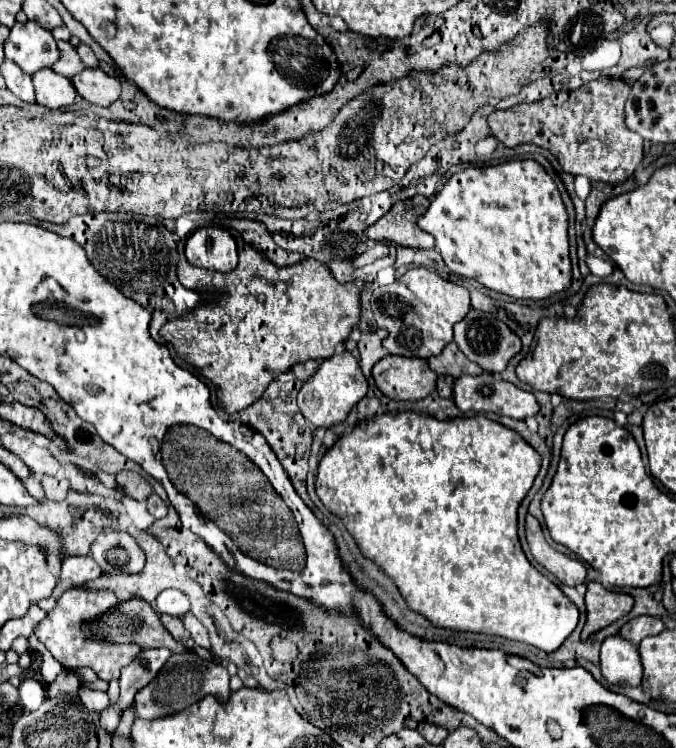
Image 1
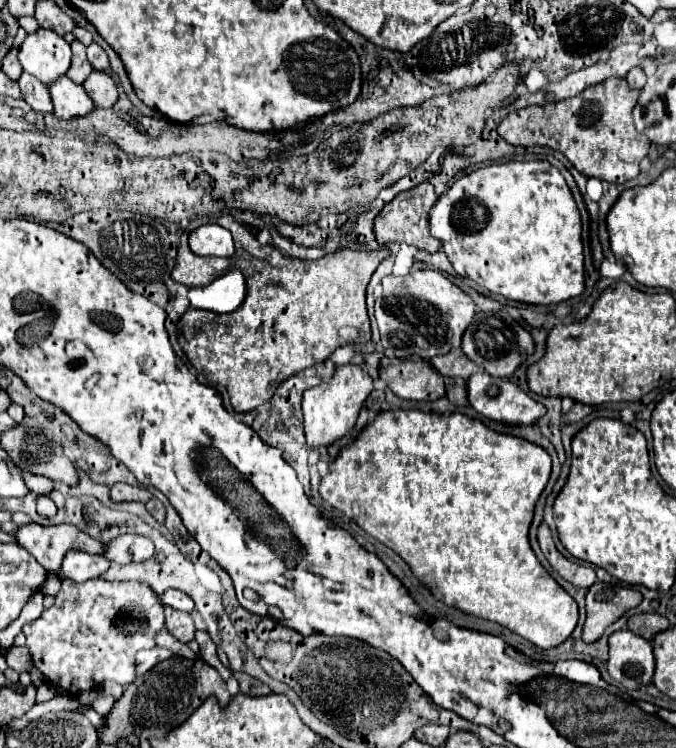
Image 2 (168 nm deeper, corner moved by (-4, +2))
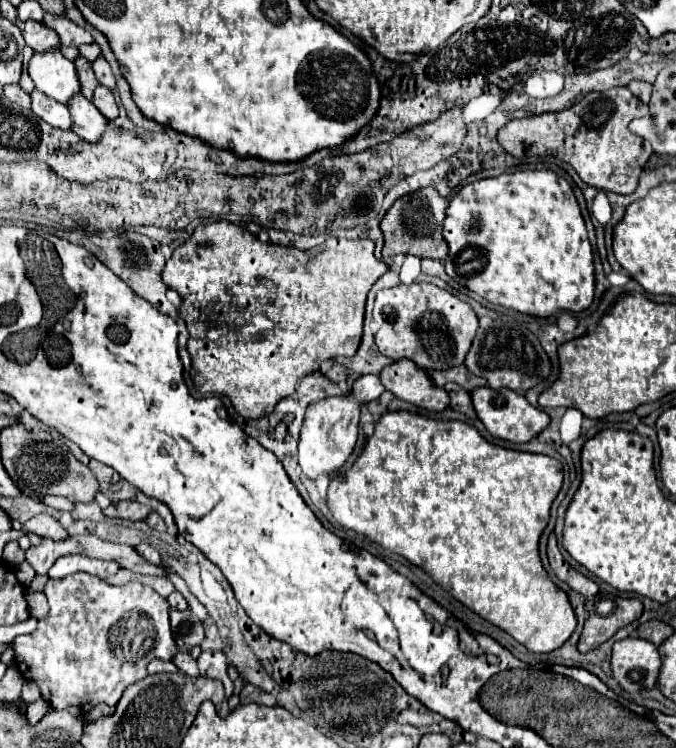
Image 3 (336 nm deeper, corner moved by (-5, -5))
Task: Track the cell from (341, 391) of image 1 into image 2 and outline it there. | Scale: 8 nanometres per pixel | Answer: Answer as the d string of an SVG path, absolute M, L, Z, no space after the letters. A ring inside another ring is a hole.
M357 364L337 366L331 380L305 390L303 392L303 418L305 418L307 444L311 448L329 446L331 442L345 436L355 426L359 410L363 408L363 402L371 390L373 390L371 376Z

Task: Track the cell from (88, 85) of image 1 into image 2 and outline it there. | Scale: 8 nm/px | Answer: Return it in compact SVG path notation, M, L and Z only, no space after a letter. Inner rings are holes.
M93 70L93 74L83 82L83 88L97 108L111 108L117 102L117 84L109 72Z

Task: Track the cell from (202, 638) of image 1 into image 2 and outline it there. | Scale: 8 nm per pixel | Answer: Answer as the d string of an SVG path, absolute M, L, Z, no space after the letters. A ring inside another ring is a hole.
M197 630L197 632L195 632L195 640L199 642L199 656L201 656L207 664L211 664L211 666L221 674L221 678L223 678L223 680L229 680L231 670L229 670L229 668L225 668L225 666L221 664L219 656L217 656L215 642L211 640L211 636L209 636L205 630Z

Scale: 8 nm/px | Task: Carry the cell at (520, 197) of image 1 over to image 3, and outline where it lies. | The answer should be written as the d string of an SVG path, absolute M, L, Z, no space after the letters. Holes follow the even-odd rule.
M516 171L462 185L446 211L444 239L450 245L450 253L444 259L448 277L494 305L542 319L562 311L580 313L592 305L592 245L570 183L554 171Z

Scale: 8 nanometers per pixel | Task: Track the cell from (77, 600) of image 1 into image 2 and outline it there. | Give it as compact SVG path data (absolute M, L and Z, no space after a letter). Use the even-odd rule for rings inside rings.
M63 578L61 590L55 596L55 604L45 610L37 620L29 622L23 632L27 636L27 648L33 664L45 674L49 684L57 684L69 694L77 694L83 688L97 688L105 680L129 686L135 680L135 654L155 646L155 634L165 626L163 606L157 604L153 590L143 582L111 582L93 578L87 582L73 582Z

